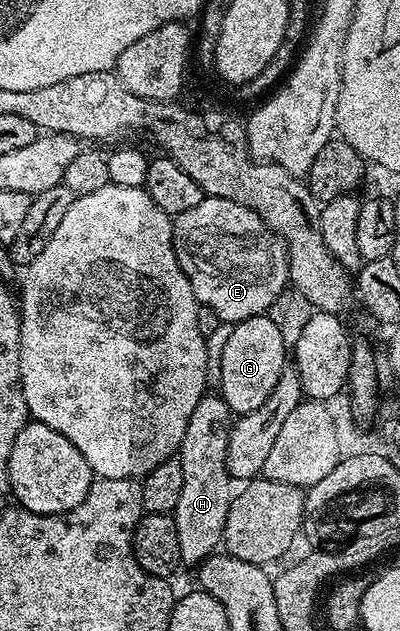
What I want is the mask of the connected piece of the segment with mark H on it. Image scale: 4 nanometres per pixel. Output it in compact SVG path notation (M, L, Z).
M206 393L199 400L199 404L195 404L195 412L191 412L191 420L187 424L187 432L183 436L179 451L183 468L183 488L179 491L179 500L172 515L175 532L179 532L181 566L185 568L200 566L222 545L225 537L225 521L231 497L231 479L225 469L231 411L223 399L212 393Z

